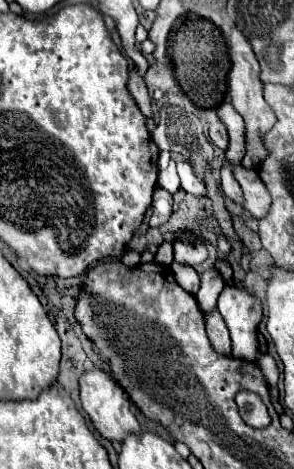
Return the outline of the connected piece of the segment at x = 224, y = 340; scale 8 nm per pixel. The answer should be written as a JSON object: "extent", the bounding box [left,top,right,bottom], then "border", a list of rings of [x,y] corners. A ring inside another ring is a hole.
{"extent":[205,308,231,356],"border":[[[213,308],[211,312],[205,314],[205,324],[207,324],[207,336],[213,344],[213,348],[219,354],[229,356],[231,354],[231,338],[229,338],[229,330],[227,330],[221,314],[217,312],[217,308]]]}

